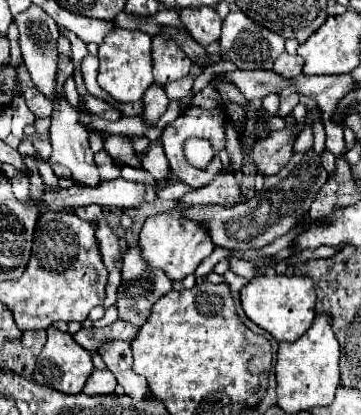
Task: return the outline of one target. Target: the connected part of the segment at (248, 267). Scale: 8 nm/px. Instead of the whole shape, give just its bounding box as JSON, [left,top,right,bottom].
[229,259,255,279]

